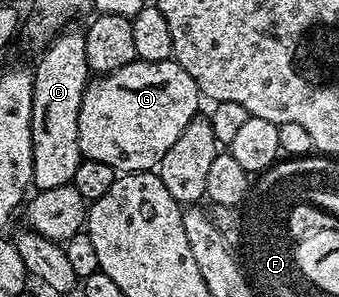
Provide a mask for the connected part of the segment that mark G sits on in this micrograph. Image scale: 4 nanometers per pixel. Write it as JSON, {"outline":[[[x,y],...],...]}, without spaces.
{"outline":[[[136,60],[134,62],[126,62],[124,66],[118,70],[112,70],[100,82],[92,81],[87,89],[83,91],[83,103],[79,108],[79,153],[84,159],[93,158],[98,162],[104,162],[115,167],[119,172],[147,172],[158,163],[159,156],[177,140],[177,136],[181,136],[183,129],[190,124],[191,119],[200,113],[199,101],[201,95],[199,93],[199,85],[193,80],[193,76],[189,76],[189,72],[185,72],[185,68],[180,66],[174,60],[164,60],[162,62],[145,62]]]}

